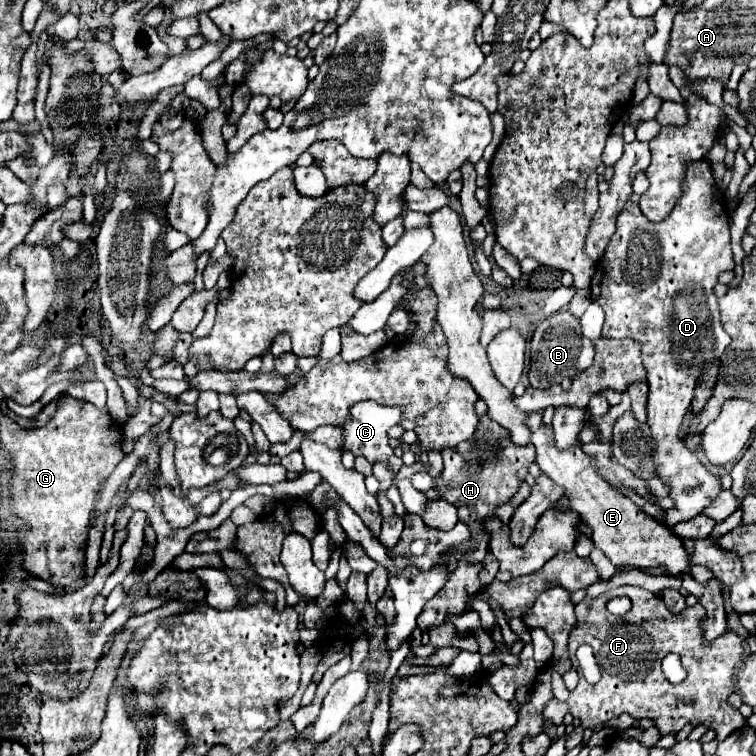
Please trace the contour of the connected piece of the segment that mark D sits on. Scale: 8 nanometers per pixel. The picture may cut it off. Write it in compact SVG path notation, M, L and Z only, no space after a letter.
M696 160L690 162L690 170L684 172L684 184L682 184L682 196L662 222L648 222L648 218L640 212L640 206L630 202L622 208L616 232L612 234L612 240L608 242L608 248L604 252L604 260L596 264L596 274L592 276L592 288L590 298L592 302L600 304L606 312L606 322L602 336L612 340L636 340L642 346L642 356L650 358L650 366L646 368L646 382L648 382L648 426L656 440L656 452L654 452L654 474L664 482L668 488L668 498L672 498L674 506L666 510L664 524L668 528L674 528L680 522L686 522L698 514L716 498L720 492L720 480L712 476L698 460L696 454L686 450L682 436L678 434L680 424L684 422L684 416L690 408L692 394L696 380L702 372L706 372L726 346L730 344L730 336L724 332L720 324L720 312L718 302L714 294L714 286L718 282L718 274L724 270L734 270L732 250L730 250L730 224L728 224L728 212L722 204L720 210L720 192L712 178L710 162Z

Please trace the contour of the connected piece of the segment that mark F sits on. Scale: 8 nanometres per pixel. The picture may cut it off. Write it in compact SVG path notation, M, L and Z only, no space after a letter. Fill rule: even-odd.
M620 586L596 598L584 598L576 606L576 616L578 624L570 632L572 666L580 674L576 650L580 644L588 644L594 650L602 678L592 686L584 682L584 676L580 676L578 686L570 692L570 698L564 704L552 700L546 706L544 716L550 718L556 726L562 724L562 718L566 714L572 714L582 722L584 728L592 728L618 718L620 710L628 712L632 718L650 718L660 736L676 734L686 724L702 724L716 732L716 740L724 740L746 722L742 714L726 702L736 686L734 672L744 660L742 638L734 632L726 632L718 640L708 644L702 638L700 630L700 620L704 618L700 604L686 608L682 614L670 614L658 594L636 586ZM614 596L626 596L632 602L630 612L622 618L616 618L606 608L608 600L612 600ZM668 652L678 654L682 658L682 666L686 668L684 682L676 686L664 678L660 668Z

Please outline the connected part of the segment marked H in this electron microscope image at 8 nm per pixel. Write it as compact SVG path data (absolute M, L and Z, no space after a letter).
M487 415L485 416L490 422L479 421L476 434L484 435L485 433L493 433L499 438L498 447L501 447L501 451L499 452L498 459L491 462L490 466L480 466L478 462L468 462L466 456L464 456L464 452L460 452L460 446L450 448L448 452L442 454L442 458L444 458L444 470L442 470L438 486L436 486L438 498L444 500L444 502L448 502L448 504L452 504L452 506L456 506L458 508L458 518L464 524L468 524L468 528L470 528L470 540L462 542L462 544L450 546L450 550L446 552L446 556L456 556L456 560L468 556L470 564L482 562L484 556L488 554L488 534L482 528L482 520L486 520L488 516L492 516L494 508L500 502L506 502L518 490L518 486L520 486L518 472L524 470L524 468L528 468L534 462L534 448L532 448L532 444L526 444L526 446L512 444L508 430L491 420Z

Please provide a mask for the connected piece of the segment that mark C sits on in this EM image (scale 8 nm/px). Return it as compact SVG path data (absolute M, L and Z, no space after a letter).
M372 400L354 404L354 408L350 408L350 418L342 426L342 438L344 438L342 452L352 452L354 456L364 456L372 464L380 462L380 460L388 460L394 454L394 450L390 446L388 430L394 424L398 424L400 420L402 420L400 408L382 406L382 404L376 404Z

